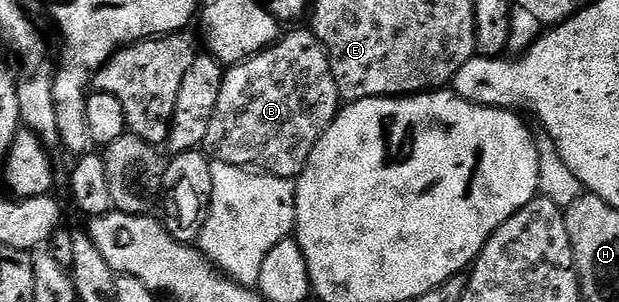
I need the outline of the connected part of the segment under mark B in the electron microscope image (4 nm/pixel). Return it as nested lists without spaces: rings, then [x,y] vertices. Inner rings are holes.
[[[310,30],[307,31],[295,31],[292,35],[284,34],[282,38],[276,42],[274,47],[268,47],[267,50],[263,51],[259,55],[255,55],[251,59],[245,60],[244,63],[236,63],[234,66],[230,68],[223,76],[223,84],[221,85],[221,93],[219,94],[219,100],[217,101],[217,112],[221,116],[221,123],[223,119],[223,132],[219,135],[219,155],[217,155],[218,162],[220,163],[228,163],[229,165],[233,165],[234,167],[245,167],[248,169],[258,169],[269,175],[276,175],[277,177],[281,177],[282,179],[294,180],[296,177],[302,175],[303,170],[307,168],[307,162],[309,161],[309,157],[313,153],[313,149],[317,145],[317,141],[323,135],[323,132],[327,130],[327,126],[335,119],[335,116],[339,114],[341,110],[341,100],[339,98],[339,86],[335,84],[335,72],[331,69],[331,56],[328,55],[326,47],[324,47],[321,40],[316,37]]]

